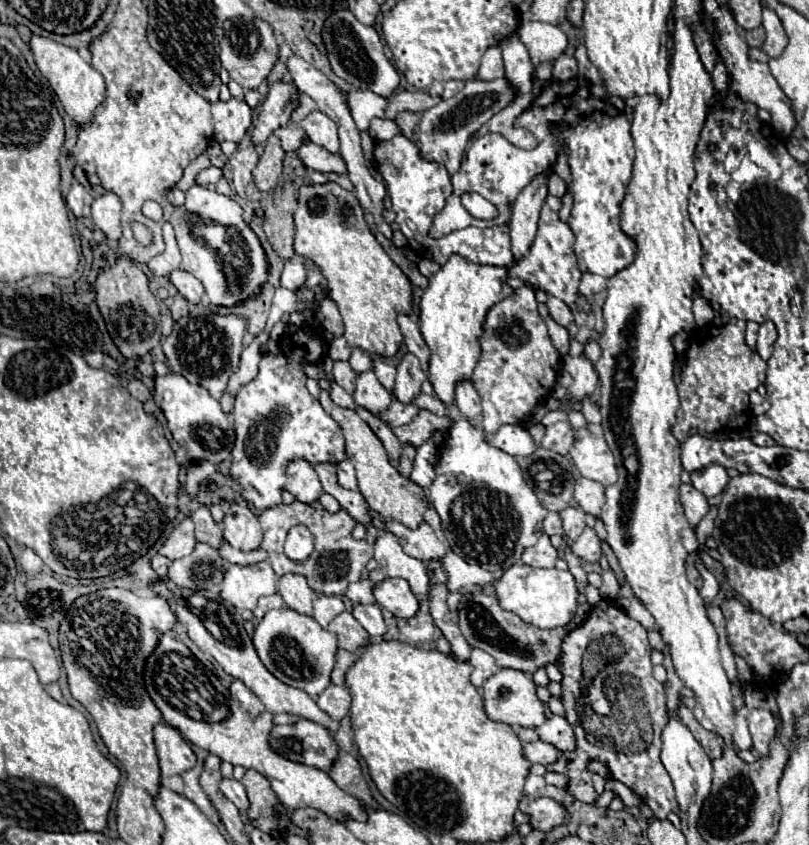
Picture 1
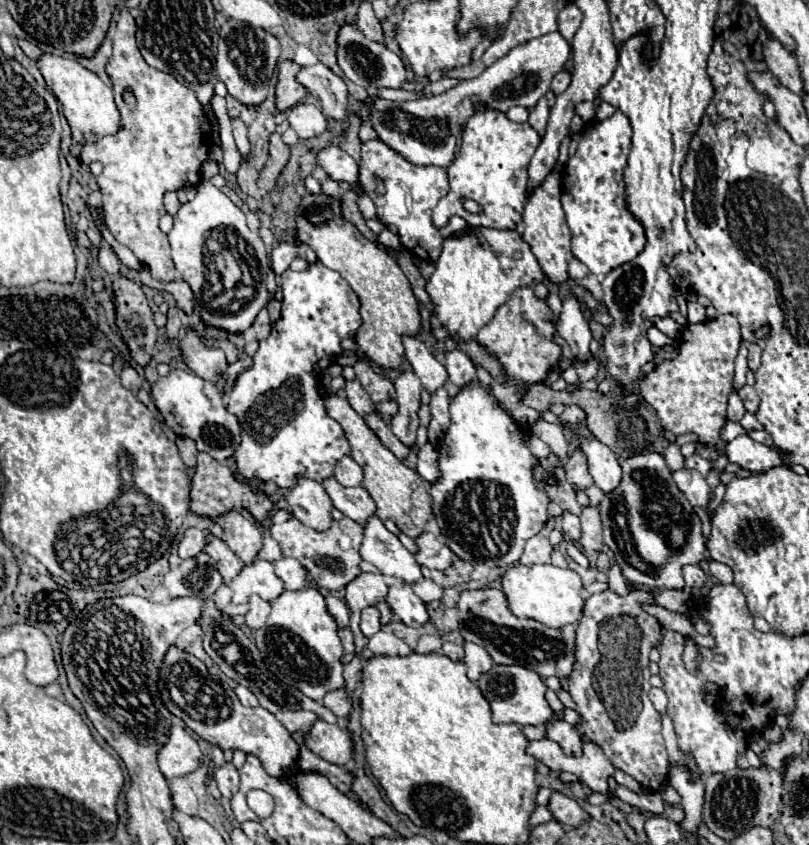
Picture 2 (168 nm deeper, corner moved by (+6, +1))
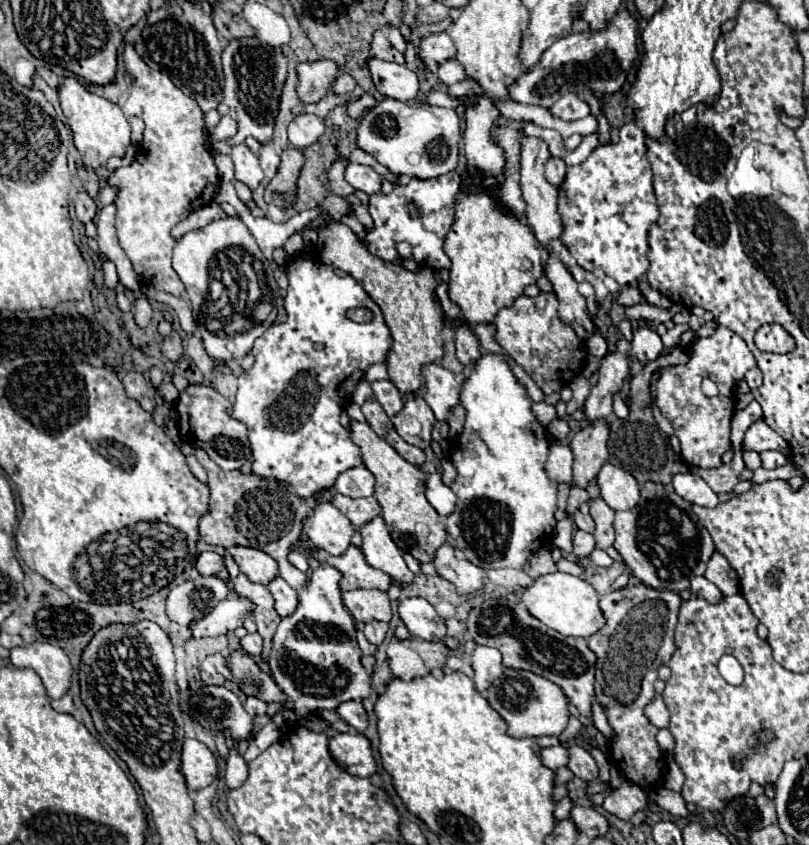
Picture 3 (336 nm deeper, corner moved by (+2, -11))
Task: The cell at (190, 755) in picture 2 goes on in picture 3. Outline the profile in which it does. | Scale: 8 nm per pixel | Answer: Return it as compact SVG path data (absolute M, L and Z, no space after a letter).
M185 740L181 756L181 772L187 780L189 790L209 786L217 778L217 760L213 752L199 740Z

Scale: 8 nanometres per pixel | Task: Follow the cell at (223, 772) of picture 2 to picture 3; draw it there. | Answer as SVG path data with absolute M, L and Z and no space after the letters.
M231 748L229 752L229 758L227 758L227 770L225 770L225 780L227 780L227 786L233 790L233 788L239 788L245 780L247 780L247 774L249 774L249 768L247 768L247 762L243 760L243 756Z

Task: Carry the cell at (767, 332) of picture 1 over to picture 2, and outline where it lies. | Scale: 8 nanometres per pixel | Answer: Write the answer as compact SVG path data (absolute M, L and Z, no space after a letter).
M749 344L747 346L749 348L749 370L757 370L759 368L759 364L761 364L761 346L759 344Z

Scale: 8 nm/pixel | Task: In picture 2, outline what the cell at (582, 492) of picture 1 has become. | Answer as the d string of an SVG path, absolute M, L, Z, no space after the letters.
M575 450L573 456L567 460L565 474L567 474L569 484L575 486L577 490L587 490L589 486L595 484L589 470L587 470L587 462L585 462L585 456L581 450Z

